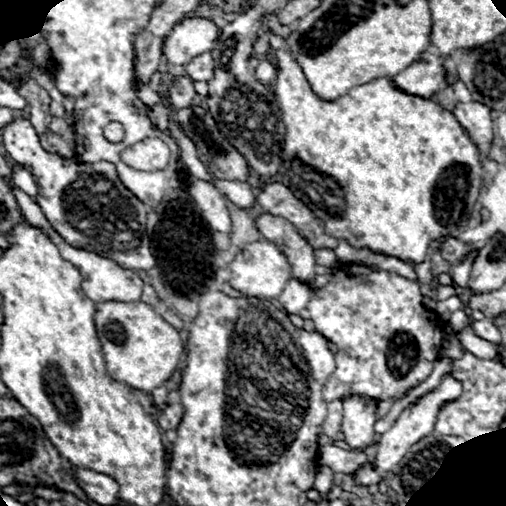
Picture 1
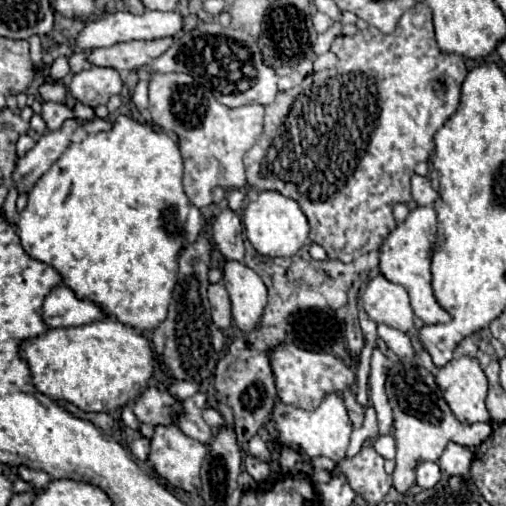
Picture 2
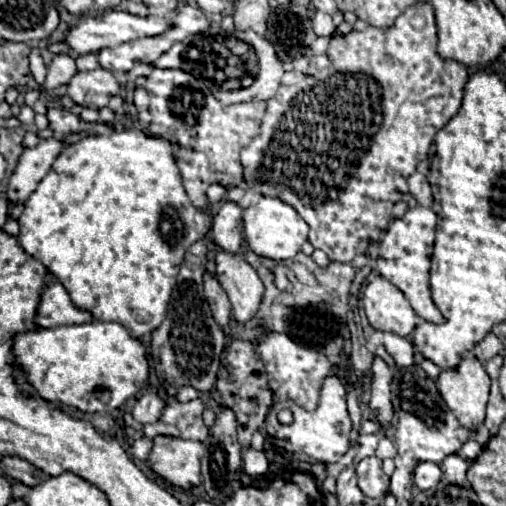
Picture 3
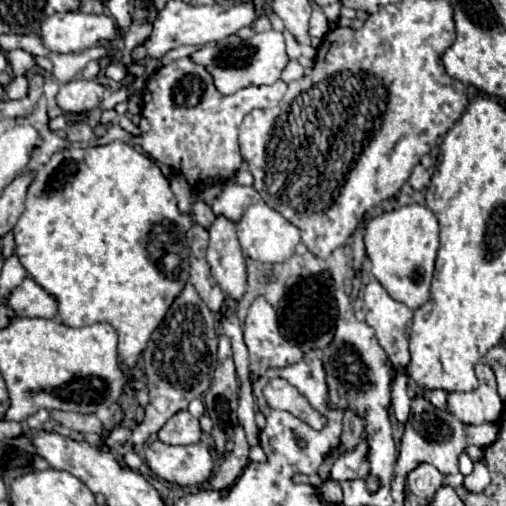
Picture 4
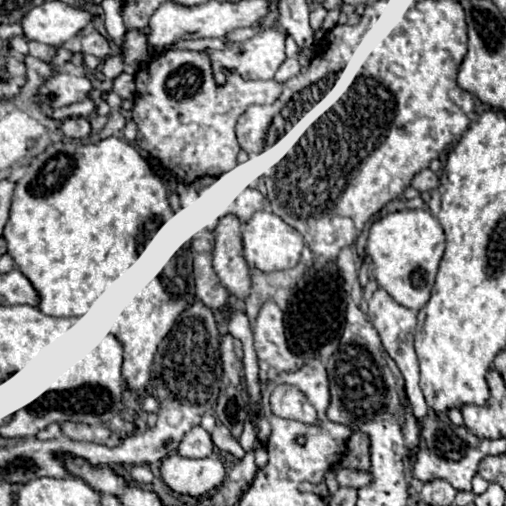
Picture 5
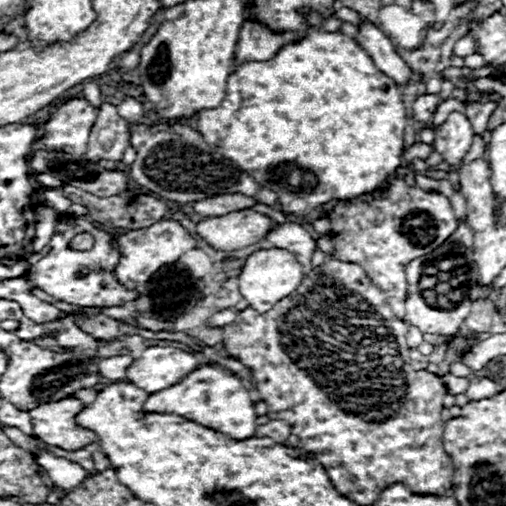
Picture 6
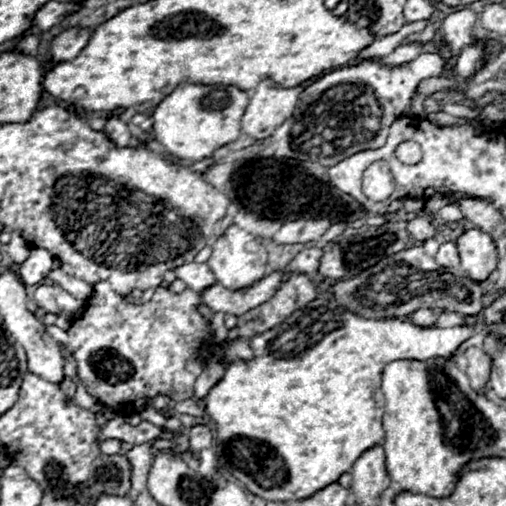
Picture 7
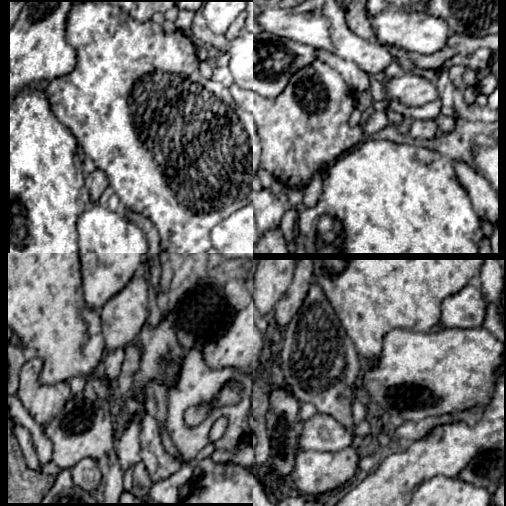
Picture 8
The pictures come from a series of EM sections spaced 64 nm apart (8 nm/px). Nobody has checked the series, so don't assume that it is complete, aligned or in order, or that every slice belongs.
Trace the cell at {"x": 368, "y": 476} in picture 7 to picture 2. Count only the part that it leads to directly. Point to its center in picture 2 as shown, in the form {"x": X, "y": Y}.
{"x": 61, "y": 309}

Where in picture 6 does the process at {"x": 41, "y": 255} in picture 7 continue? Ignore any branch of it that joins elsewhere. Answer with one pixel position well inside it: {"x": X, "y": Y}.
{"x": 476, "y": 357}

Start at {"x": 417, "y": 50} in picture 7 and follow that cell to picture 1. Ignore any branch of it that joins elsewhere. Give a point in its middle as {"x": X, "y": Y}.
{"x": 20, "y": 177}

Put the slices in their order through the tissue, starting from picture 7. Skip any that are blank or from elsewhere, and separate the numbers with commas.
7, 1, 5, 4, 8, 6, 3, 2

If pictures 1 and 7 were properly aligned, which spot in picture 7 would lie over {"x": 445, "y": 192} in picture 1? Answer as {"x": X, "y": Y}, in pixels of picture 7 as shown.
{"x": 256, "y": 454}

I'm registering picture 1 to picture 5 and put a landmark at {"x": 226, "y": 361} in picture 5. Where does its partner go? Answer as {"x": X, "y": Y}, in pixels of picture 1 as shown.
{"x": 224, "y": 152}

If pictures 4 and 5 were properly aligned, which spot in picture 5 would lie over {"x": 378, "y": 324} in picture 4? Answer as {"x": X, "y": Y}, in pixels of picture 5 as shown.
{"x": 385, "y": 331}

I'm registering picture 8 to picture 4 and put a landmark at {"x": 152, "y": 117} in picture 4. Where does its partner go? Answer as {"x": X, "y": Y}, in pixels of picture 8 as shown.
{"x": 345, "y": 117}

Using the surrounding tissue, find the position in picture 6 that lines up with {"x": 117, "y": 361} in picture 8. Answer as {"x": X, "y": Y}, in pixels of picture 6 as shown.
{"x": 108, "y": 361}

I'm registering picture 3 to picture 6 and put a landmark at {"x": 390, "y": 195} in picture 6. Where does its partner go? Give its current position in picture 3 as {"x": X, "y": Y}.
{"x": 161, "y": 136}

